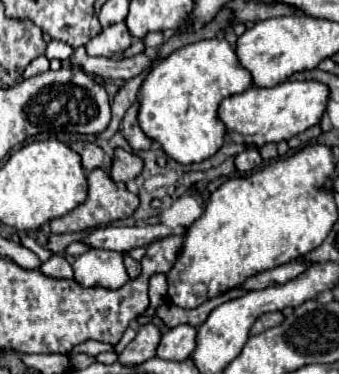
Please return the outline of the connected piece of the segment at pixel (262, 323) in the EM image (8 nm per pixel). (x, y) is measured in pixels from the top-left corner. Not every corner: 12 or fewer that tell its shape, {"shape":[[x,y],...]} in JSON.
{"shape":[[265,313],[251,327],[251,335],[277,327],[283,313]]}

